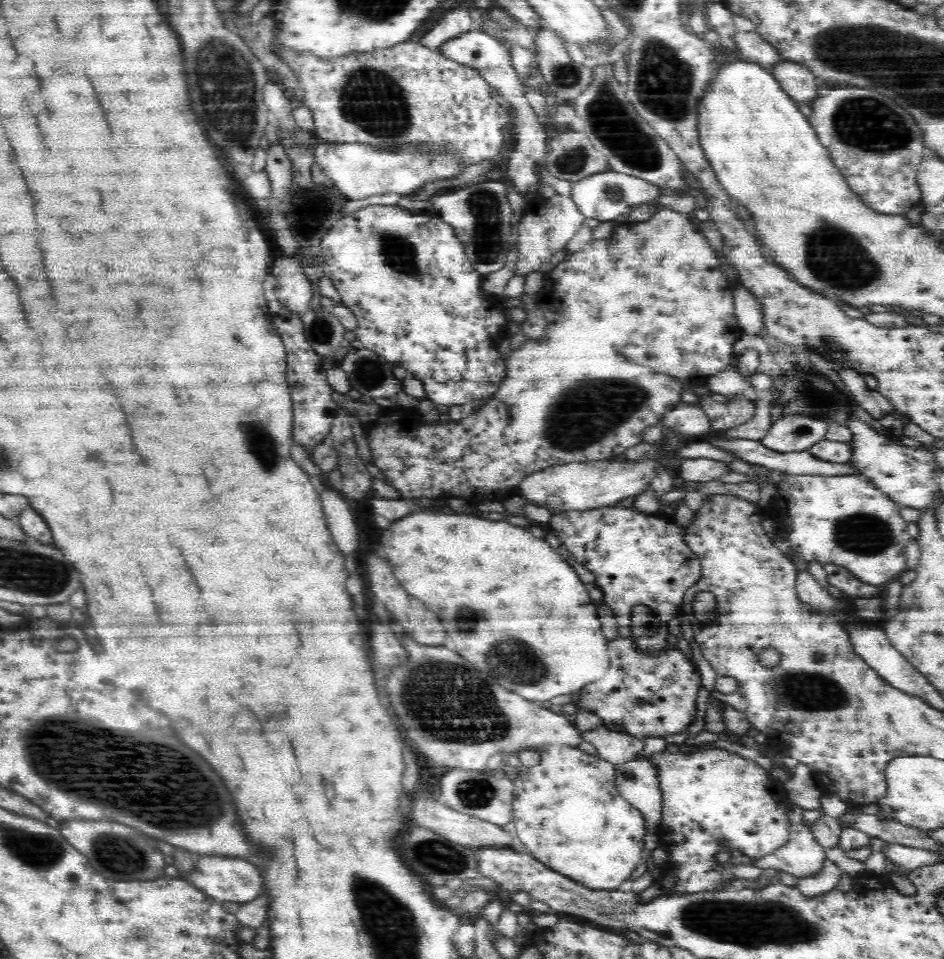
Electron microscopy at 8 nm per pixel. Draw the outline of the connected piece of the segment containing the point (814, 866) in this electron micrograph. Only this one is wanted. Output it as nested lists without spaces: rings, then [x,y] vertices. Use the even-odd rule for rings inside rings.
[[[790,804],[784,811],[785,832],[787,832],[787,835],[777,847],[774,847],[766,854],[756,856],[740,854],[734,851],[730,857],[730,863],[732,865],[750,863],[760,868],[774,870],[775,872],[789,872],[797,877],[814,874],[820,868],[821,862],[825,859],[825,854],[823,846],[814,838],[811,828],[806,824],[804,810],[805,808],[801,806]]]

